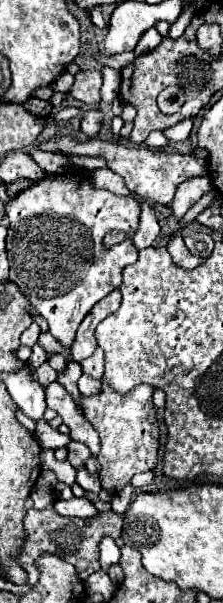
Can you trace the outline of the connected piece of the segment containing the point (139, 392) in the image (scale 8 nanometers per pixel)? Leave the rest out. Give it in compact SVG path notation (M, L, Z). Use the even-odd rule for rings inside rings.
M102 384L102 392L96 396L82 396L82 410L88 422L98 430L102 450L98 454L100 462L100 482L110 494L118 494L134 474L156 468L160 454L160 424L156 406L152 402L152 386L136 386L130 394L122 396L110 386Z

